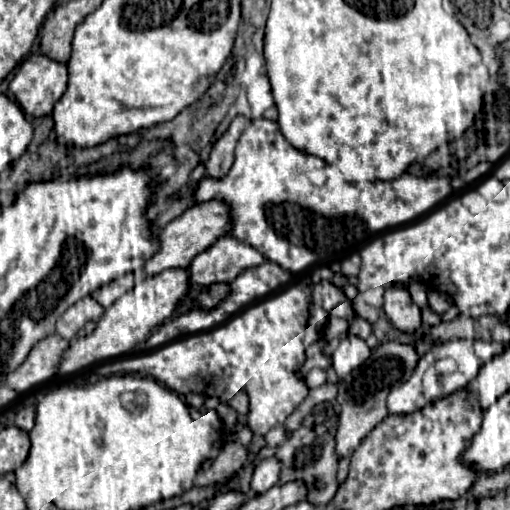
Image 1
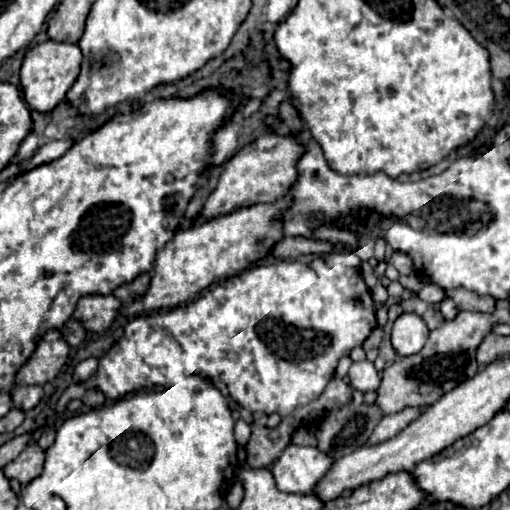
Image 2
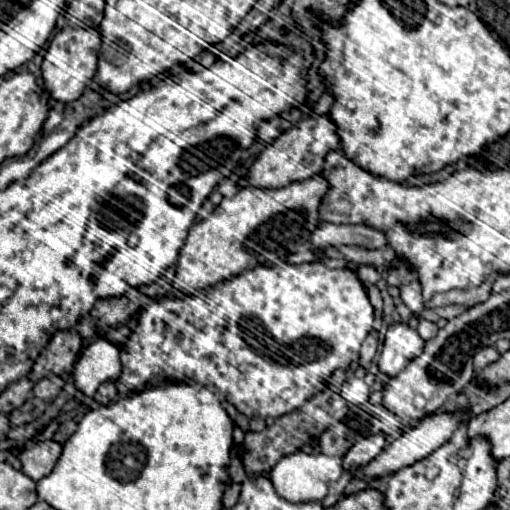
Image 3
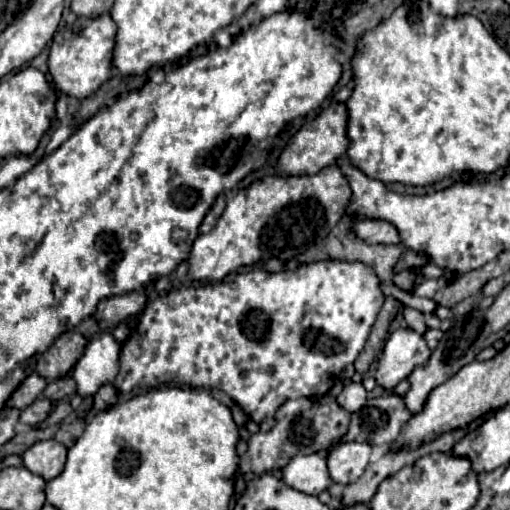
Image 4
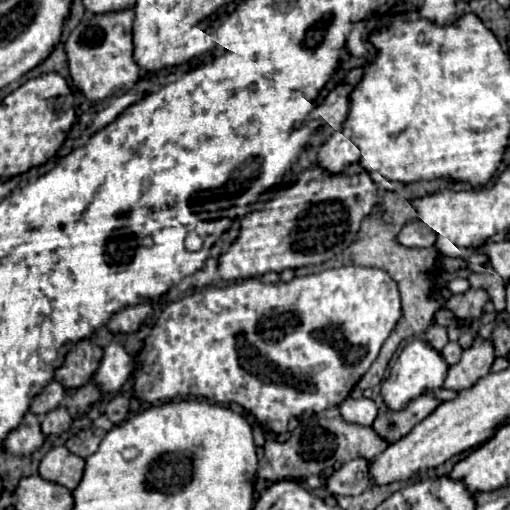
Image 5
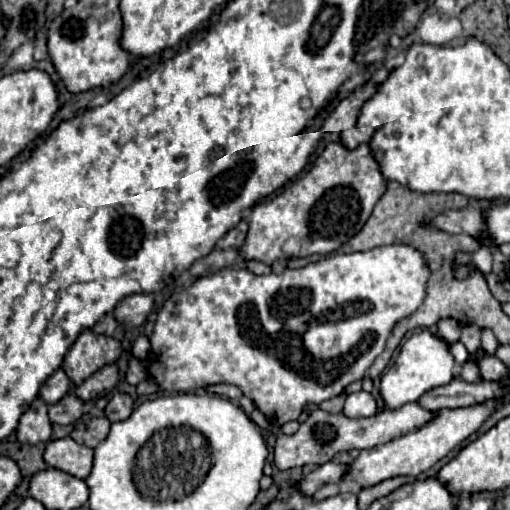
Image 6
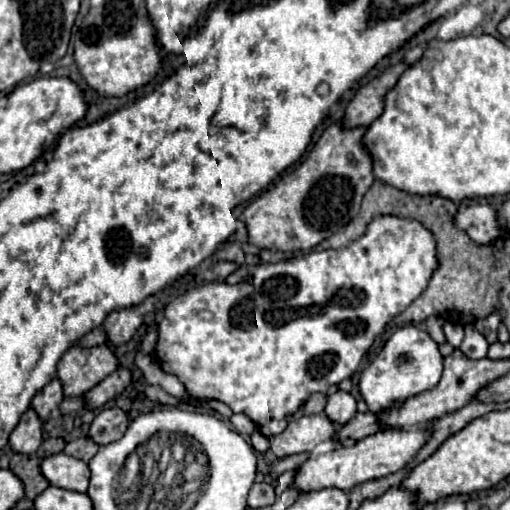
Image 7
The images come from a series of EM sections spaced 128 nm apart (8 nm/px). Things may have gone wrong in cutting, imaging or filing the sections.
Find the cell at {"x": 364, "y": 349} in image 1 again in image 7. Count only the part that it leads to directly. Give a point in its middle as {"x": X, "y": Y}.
{"x": 342, "y": 408}

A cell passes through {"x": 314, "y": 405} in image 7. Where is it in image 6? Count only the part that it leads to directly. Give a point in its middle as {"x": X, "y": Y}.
{"x": 335, "y": 406}

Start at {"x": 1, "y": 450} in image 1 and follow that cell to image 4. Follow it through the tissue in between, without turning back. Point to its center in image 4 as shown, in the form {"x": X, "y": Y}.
{"x": 47, "y": 458}

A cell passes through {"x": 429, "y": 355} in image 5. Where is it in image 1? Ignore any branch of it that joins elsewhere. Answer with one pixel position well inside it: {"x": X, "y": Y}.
{"x": 404, "y": 315}

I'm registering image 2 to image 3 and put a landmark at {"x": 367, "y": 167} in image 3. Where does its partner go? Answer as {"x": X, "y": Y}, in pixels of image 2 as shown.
{"x": 356, "y": 175}

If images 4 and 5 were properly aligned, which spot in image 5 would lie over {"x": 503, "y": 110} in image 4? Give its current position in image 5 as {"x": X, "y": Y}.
{"x": 491, "y": 102}

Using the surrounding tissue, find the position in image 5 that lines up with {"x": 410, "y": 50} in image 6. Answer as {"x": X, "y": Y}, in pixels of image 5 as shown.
{"x": 412, "y": 39}

